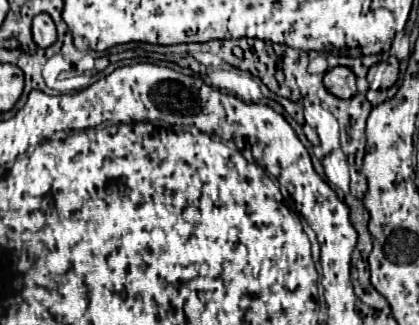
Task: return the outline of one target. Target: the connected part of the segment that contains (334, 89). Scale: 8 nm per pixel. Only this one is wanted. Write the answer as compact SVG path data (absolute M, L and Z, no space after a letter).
M336 66L324 74L324 86L338 98L352 98L356 94L356 76L350 68Z

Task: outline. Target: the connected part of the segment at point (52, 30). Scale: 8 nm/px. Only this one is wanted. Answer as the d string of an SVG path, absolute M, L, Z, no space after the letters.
M44 12L44 14L38 14L32 22L32 36L34 36L34 42L40 46L40 48L48 48L50 44L56 42L56 26L52 22L52 18Z

